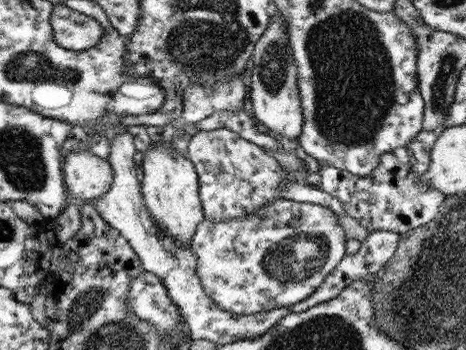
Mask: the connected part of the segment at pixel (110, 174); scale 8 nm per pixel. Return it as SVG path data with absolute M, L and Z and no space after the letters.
M72 149L62 163L64 185L74 200L90 203L110 191L115 175L108 159L84 149Z

